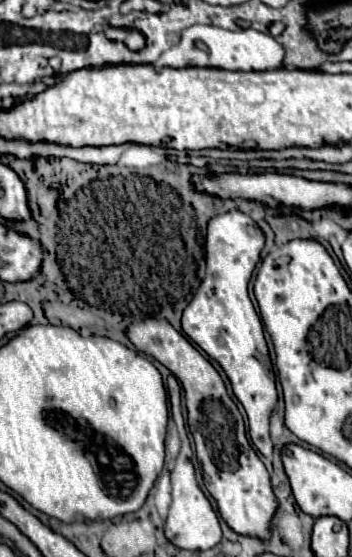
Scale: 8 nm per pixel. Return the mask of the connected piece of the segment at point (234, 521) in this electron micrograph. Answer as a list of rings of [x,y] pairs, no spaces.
[[[141,320],[139,324],[131,324],[131,328],[127,328],[127,338],[139,352],[159,360],[181,382],[185,390],[187,424],[205,474],[205,488],[217,500],[221,518],[239,534],[267,540],[271,536],[269,520],[275,514],[275,494],[271,492],[269,472],[249,444],[243,416],[227,394],[219,372],[181,332],[169,324],[169,320]]]

